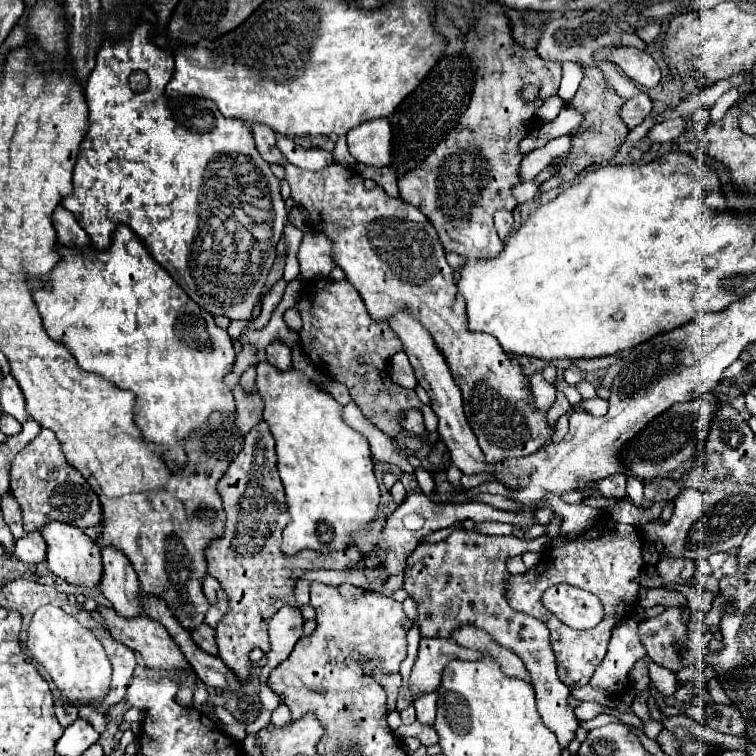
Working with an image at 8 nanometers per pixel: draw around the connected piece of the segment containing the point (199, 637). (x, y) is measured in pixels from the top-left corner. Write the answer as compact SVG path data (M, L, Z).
M202 624L202 628L194 630L192 632L192 638L194 642L208 654L212 656L218 656L218 646L216 646L216 636L214 636L214 630L208 626L208 624Z

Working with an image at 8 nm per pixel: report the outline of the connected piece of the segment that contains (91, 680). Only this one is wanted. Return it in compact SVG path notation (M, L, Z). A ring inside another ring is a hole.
M42 606L36 610L28 628L26 648L28 654L46 668L54 684L62 690L64 698L76 702L94 702L108 692L112 664L104 654L102 644L88 628L84 628L76 618L66 614L62 608Z

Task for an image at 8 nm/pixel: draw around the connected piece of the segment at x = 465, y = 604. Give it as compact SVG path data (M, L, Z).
M454 530L444 542L420 544L404 570L404 590L418 606L416 626L422 638L450 638L460 624L474 624L486 630L500 646L516 652L532 676L536 706L542 722L556 734L562 748L574 738L578 720L568 708L570 690L558 680L556 660L548 638L548 628L534 616L514 610L506 598L506 560L524 552L544 552L550 546L548 536L522 540L516 536L478 536L470 530Z

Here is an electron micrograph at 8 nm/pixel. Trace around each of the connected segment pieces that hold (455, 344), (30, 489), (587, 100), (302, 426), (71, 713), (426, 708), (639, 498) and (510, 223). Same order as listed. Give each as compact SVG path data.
M336 162L316 172L302 170L292 164L286 164L284 170L294 202L308 212L314 230L326 234L332 240L336 264L346 272L346 278L358 288L370 316L376 322L388 322L396 312L408 308L408 312L430 332L434 344L448 362L454 382L462 390L464 414L472 432L478 438L482 452L486 454L486 462L494 464L512 456L528 456L544 444L548 444L556 430L548 424L546 412L534 412L534 396L518 360L506 354L500 348L498 340L494 340L494 336L474 334L468 330L464 298L458 294L458 288L454 288L452 268L446 262L444 248L438 242L438 234L434 226L428 222L428 218L416 206L400 198L390 198L380 186L376 186L374 190L366 190L364 178L358 172L348 170Z
M42 430L32 442L28 442L14 458L10 468L10 492L18 500L24 516L24 530L34 532L48 522L64 522L78 526L80 530L96 526L102 516L100 500L90 484L82 478L78 470L74 470L62 450L60 444L50 430Z
M582 66L584 70L584 78L580 82L580 88L576 92L576 96L568 102L568 108L574 108L578 112L584 114L584 120L580 122L580 126L572 132L572 148L570 152L562 158L560 166L558 166L558 158L554 158L550 162L550 166L556 168L554 176L562 176L564 182L570 182L576 174L580 174L584 168L592 166L592 164L602 164L612 160L614 152L620 148L620 144L624 142L628 128L622 122L622 118L618 116L618 110L624 106L624 98L620 98L606 82L602 76L600 68L590 68L590 66Z
M266 360L258 362L256 370L256 388L264 402L262 418L276 440L278 472L286 488L288 512L292 516L292 522L286 526L282 536L282 550L286 554L296 554L306 548L326 554L332 550L344 550L348 546L348 538L362 534L366 524L374 520L380 504L380 490L372 470L374 464L368 440L342 420L342 406L332 398L332 394L320 384L308 380L302 372L294 368L280 372Z
M54 700L54 710L56 710L56 718L60 720L60 724L66 728L68 724L72 724L78 718L78 708L76 704L68 702L68 700Z
M428 692L428 694L420 694L420 696L414 698L416 718L422 724L434 724L434 718L436 718L436 700L438 700L438 692Z
M630 478L630 480L628 480L626 492L628 492L628 496L632 498L632 502L642 504L642 506L650 506L650 502L644 500L644 494L642 494L642 482L638 482L636 478Z
M500 210L496 214L496 228L498 228L498 234L500 234L500 240L506 242L512 234L512 228L514 228L514 220L512 220L512 212L506 212L506 210Z

